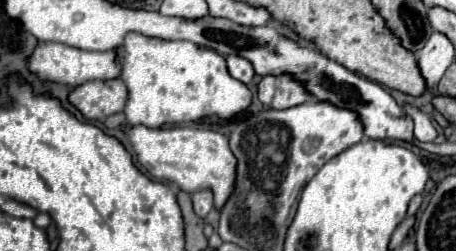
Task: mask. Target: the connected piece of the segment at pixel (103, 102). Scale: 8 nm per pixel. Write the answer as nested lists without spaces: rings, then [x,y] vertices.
[[[121,78],[93,80],[69,92],[69,102],[85,116],[85,120],[105,120],[121,112],[127,100],[127,88]]]

